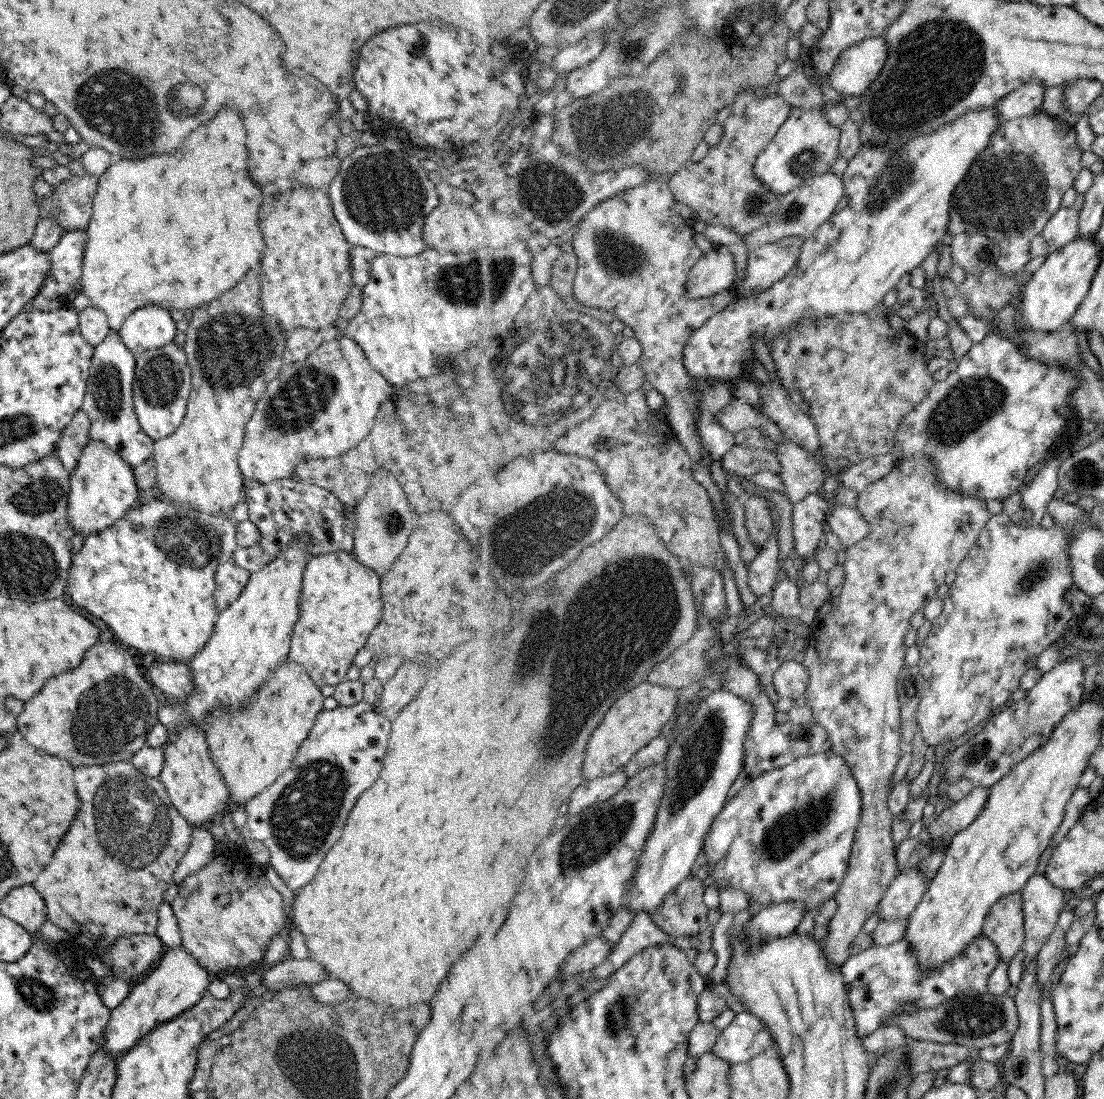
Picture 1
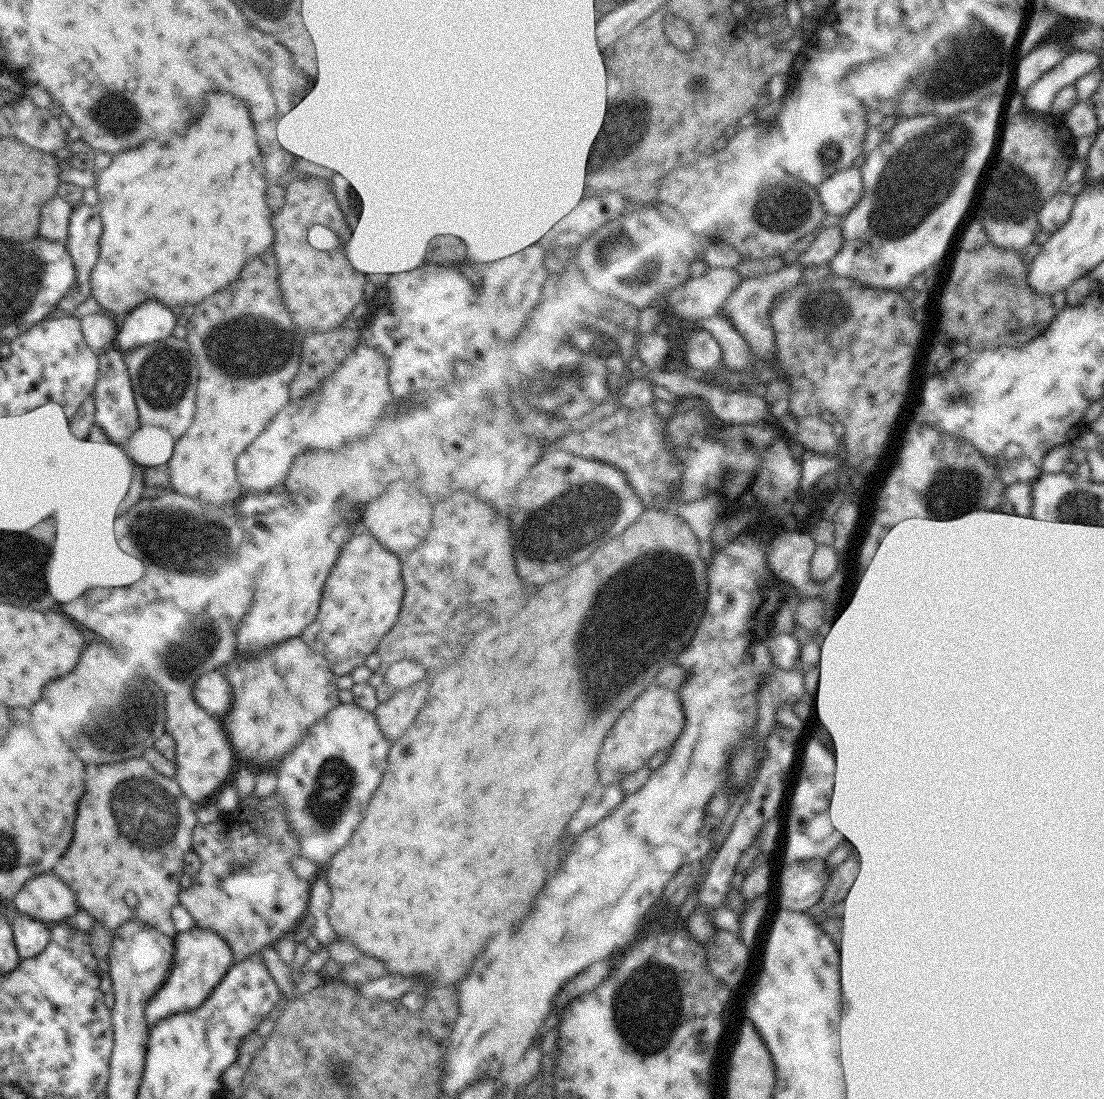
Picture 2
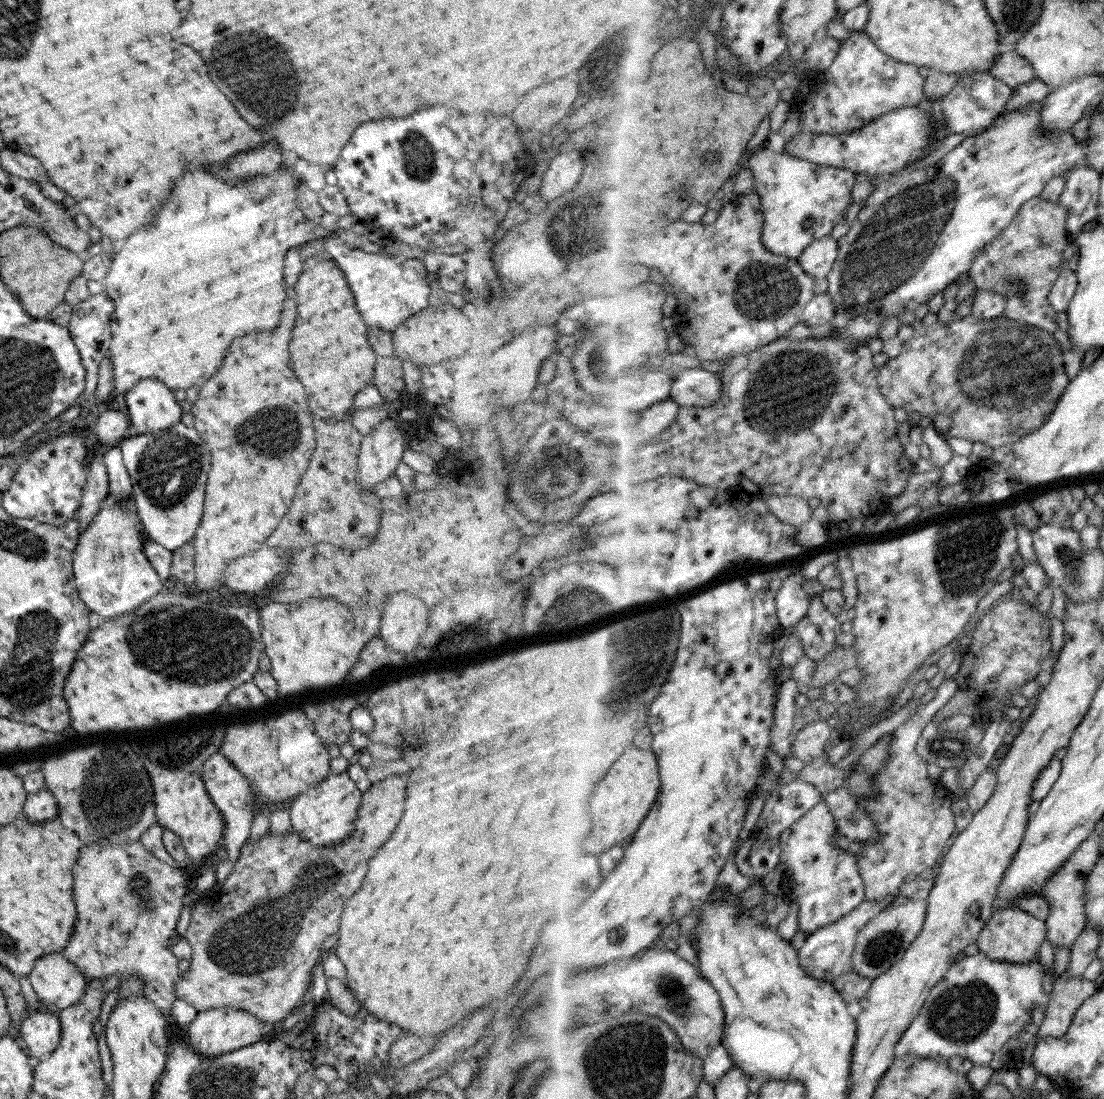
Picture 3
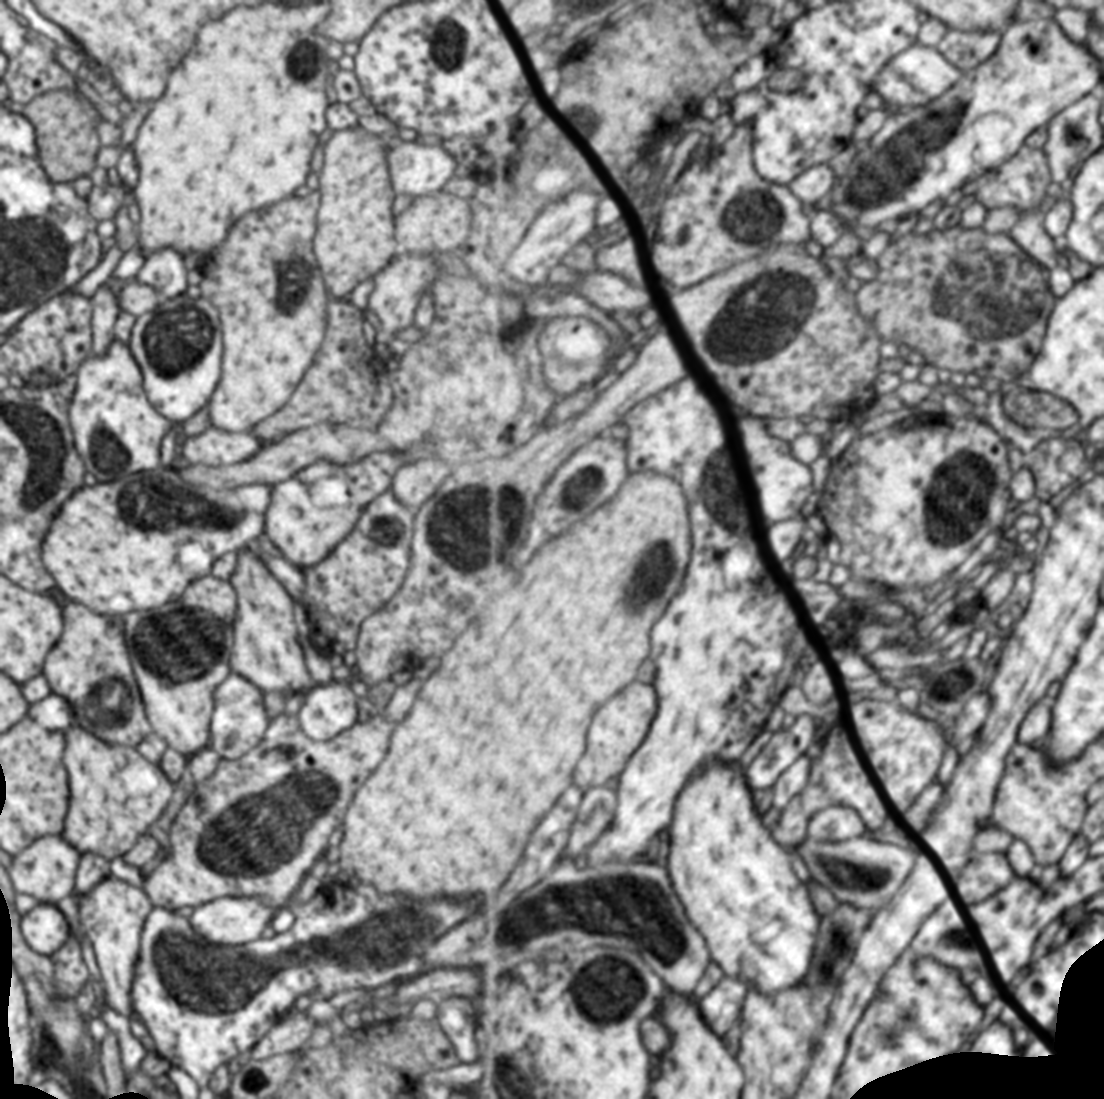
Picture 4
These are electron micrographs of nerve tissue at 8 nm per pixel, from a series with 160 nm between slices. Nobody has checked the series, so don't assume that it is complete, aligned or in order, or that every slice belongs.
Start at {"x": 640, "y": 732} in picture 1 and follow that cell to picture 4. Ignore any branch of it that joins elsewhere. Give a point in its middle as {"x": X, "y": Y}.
{"x": 619, "y": 730}

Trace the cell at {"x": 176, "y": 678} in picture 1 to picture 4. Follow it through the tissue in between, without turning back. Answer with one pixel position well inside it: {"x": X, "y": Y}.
{"x": 238, "y": 723}

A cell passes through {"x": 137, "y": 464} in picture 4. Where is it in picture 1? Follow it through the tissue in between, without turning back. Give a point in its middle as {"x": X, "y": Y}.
{"x": 103, "y": 486}

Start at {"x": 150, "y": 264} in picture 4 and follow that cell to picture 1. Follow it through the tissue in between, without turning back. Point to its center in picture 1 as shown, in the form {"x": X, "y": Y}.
{"x": 146, "y": 329}

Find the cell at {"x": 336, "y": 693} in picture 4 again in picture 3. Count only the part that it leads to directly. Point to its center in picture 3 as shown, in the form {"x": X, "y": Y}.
{"x": 329, "y": 812}

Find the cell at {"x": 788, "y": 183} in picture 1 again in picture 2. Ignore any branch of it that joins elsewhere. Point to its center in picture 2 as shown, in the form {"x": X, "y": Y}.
{"x": 878, "y": 15}

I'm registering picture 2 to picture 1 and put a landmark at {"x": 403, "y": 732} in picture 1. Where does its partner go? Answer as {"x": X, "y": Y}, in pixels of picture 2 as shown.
{"x": 416, "y": 732}

